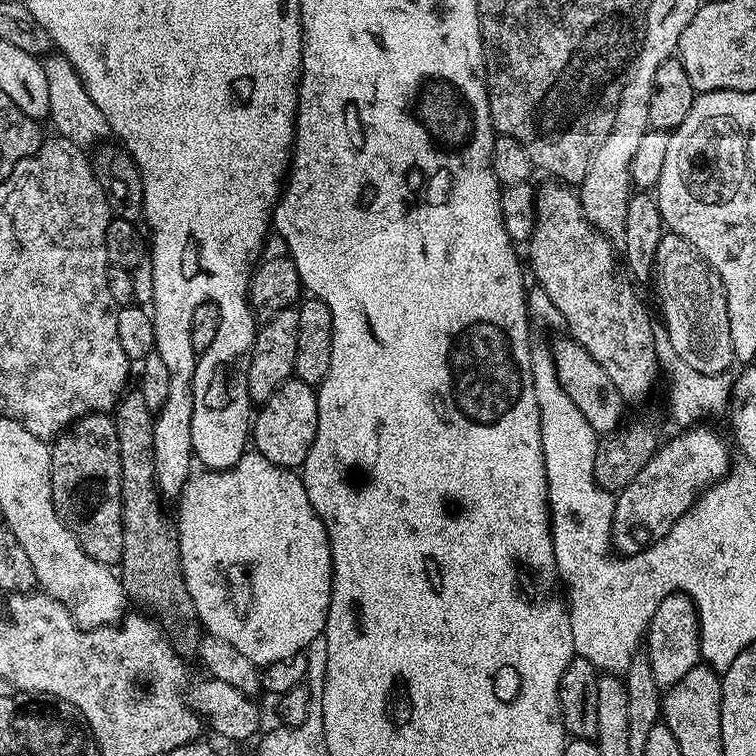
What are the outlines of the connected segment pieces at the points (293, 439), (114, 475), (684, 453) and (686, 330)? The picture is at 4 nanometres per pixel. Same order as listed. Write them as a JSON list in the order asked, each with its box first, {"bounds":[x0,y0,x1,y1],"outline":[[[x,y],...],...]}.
[{"bounds":[250,378,317,470],"outline":[[[293,378],[282,382],[282,386],[278,386],[278,390],[274,390],[274,394],[270,394],[270,398],[259,405],[252,422],[250,440],[255,451],[270,458],[270,462],[296,470],[303,465],[306,454],[310,454],[317,430],[316,388]]]},{"bounds":[50,412,124,565],"outline":[[[94,412],[68,425],[50,444],[54,510],[78,538],[82,550],[98,562],[119,565],[124,549],[122,510],[122,458],[118,454],[116,422],[111,415]]]},{"bounds":[612,426,734,556],"outline":[[[688,426],[683,429],[681,436],[668,440],[657,447],[656,453],[642,466],[638,478],[619,492],[616,496],[616,509],[614,510],[614,522],[612,523],[612,547],[617,553],[633,556],[635,552],[641,552],[647,548],[653,540],[660,540],[692,508],[700,493],[709,488],[711,484],[717,484],[734,459],[733,453],[728,453],[728,444],[712,428],[700,428],[701,426]]]},{"bounds":[656,231,734,374],"outline":[[[665,231],[658,246],[656,263],[660,272],[660,308],[664,311],[662,327],[667,332],[678,358],[686,366],[694,366],[702,374],[718,374],[729,371],[734,364],[730,346],[730,314],[726,302],[724,283],[714,269],[698,254],[698,250],[677,232]]]}]

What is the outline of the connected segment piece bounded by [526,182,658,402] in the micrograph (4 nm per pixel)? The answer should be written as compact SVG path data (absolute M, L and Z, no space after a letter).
M563 182L548 183L552 184L544 184L535 189L536 225L532 231L532 239L526 244L526 260L530 265L531 275L532 272L536 275L535 283L544 288L546 294L550 294L550 302L558 306L564 318L563 327L568 328L567 335L582 345L590 358L594 358L594 362L598 362L598 366L606 370L606 374L610 374L614 386L618 386L618 394L622 394L628 402L640 400L651 394L652 387L656 384L656 372L658 374L652 316L636 293L637 285L622 267L617 249L616 252L612 249L615 248L613 241L603 236L584 217L579 195Z

